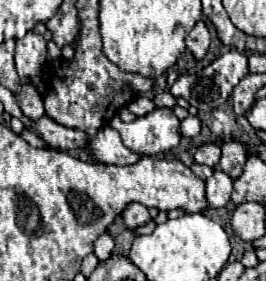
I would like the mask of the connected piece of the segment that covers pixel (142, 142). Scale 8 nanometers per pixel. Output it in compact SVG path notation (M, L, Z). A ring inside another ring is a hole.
M159 107L151 113L137 117L131 123L123 123L121 119L113 119L111 127L121 133L121 141L125 147L139 155L167 153L179 145L179 119L173 115L171 109Z

